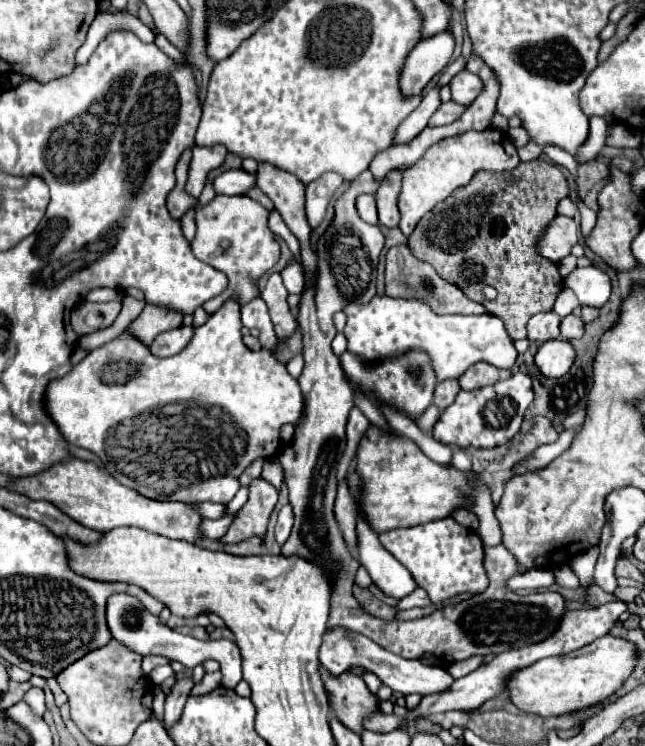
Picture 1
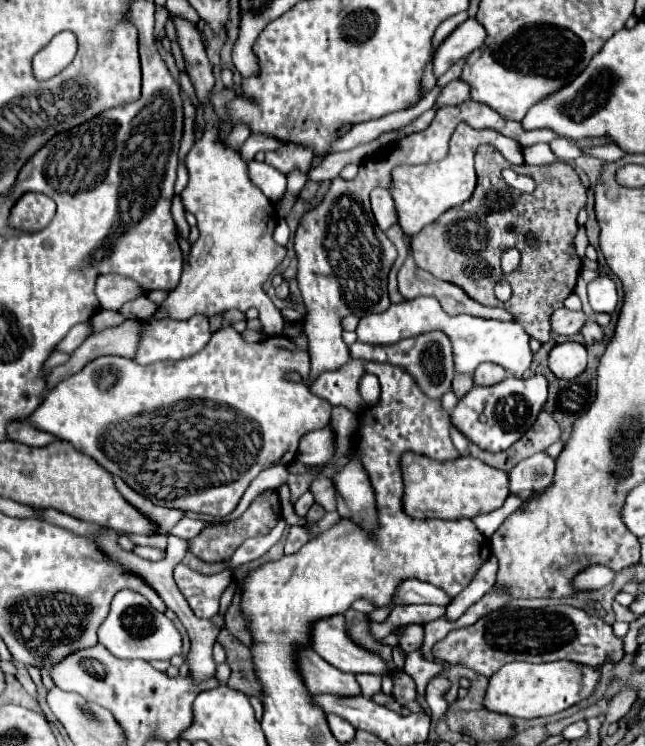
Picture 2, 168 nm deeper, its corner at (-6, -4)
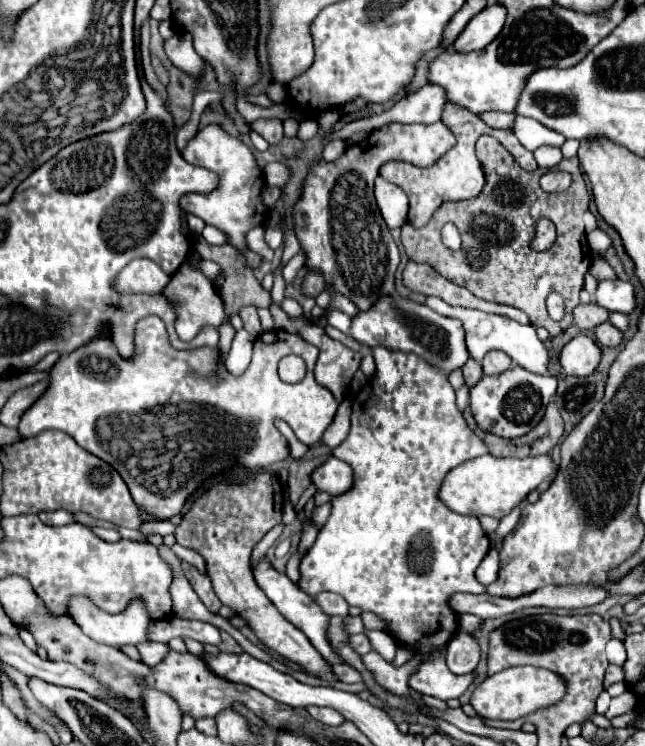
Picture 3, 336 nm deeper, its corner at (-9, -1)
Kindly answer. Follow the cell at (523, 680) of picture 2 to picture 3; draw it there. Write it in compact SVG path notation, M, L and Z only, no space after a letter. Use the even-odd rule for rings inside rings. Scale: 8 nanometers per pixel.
M514 666L506 668L494 676L488 676L482 684L472 692L470 704L480 718L488 720L516 720L538 708L546 708L556 704L566 694L566 684L550 670L536 666Z

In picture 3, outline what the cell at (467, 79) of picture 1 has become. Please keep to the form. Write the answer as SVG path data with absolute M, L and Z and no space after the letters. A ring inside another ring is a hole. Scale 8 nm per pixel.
M426 84L404 98L400 98L390 110L386 110L380 116L357 120L346 124L342 130L328 137L326 144L336 138L348 139L353 133L380 128L386 122L400 122L400 124L434 124L440 120L444 104L446 104L446 92L440 86Z

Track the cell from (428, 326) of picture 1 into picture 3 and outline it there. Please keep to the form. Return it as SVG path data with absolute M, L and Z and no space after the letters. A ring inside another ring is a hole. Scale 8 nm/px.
M436 296L426 298L426 306L430 306L434 312L438 312L438 314L442 314L442 316L458 318L458 320L464 324L468 352L470 352L470 356L476 358L478 362L484 358L486 352L490 352L490 350L502 350L502 352L506 352L516 364L520 364L522 368L526 368L526 370L530 370L530 372L534 372L534 374L546 374L546 372L548 372L550 356L548 356L546 346L538 340L536 330L534 330L532 324L524 326L524 324L518 324L516 320L510 320L510 318L504 318L504 316L498 316L498 314L486 314L486 312L472 310L472 308L450 306L450 304L446 304L444 300L440 300L440 298L436 298Z

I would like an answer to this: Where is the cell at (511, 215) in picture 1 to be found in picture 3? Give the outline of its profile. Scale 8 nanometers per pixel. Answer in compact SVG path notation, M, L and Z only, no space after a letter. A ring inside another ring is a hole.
M482 136L478 140L478 144L476 144L476 154L478 154L478 158L480 158L480 162L484 166L484 174L486 174L486 184L484 184L482 192L476 198L472 198L472 200L458 200L458 202L442 204L434 212L432 220L424 228L404 226L404 230L402 230L404 232L404 250L406 250L410 260L430 264L444 278L452 280L454 284L460 284L460 286L468 288L474 296L490 300L490 302L514 306L514 308L526 312L534 326L544 326L550 332L550 336L558 336L568 326L572 326L572 308L576 308L580 304L578 294L580 294L582 284L584 284L584 274L588 272L590 262L592 262L590 248L588 248L586 234L584 234L584 222L582 222L582 214L590 206L590 194L586 190L586 182L582 178L582 172L580 172L580 166L578 166L578 158L568 158L568 160L564 158L558 164L560 170L566 170L566 172L572 174L570 188L564 190L564 192L546 194L540 188L540 184L538 184L538 180L542 176L542 168L538 168L534 172L522 170L516 164L516 160L510 156L510 152L506 152L506 148L496 138ZM540 218L548 218L556 226L556 242L546 252L534 252L530 248L530 242L532 242L534 232L536 232L536 222ZM446 222L456 224L456 228L462 234L462 248L458 252L452 252L450 248L446 248L442 244L440 232L442 232L442 226ZM554 290L560 292L564 296L564 300L566 300L566 316L564 316L562 322L550 320L548 310L546 310L546 296L550 292L554 292Z

